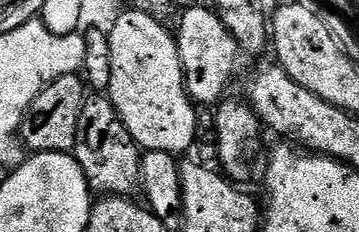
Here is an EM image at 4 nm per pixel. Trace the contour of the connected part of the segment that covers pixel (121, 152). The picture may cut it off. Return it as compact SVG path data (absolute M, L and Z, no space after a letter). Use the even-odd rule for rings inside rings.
M106 94L95 95L83 104L83 112L77 125L77 141L74 157L81 165L92 192L103 197L131 197L140 190L141 151L135 139L125 129L121 117L115 112ZM100 191L100 192L99 192Z

